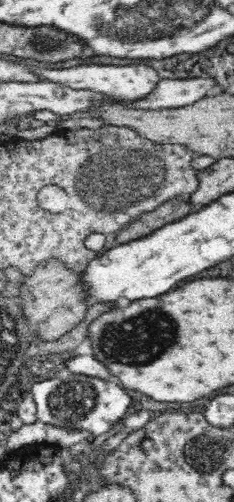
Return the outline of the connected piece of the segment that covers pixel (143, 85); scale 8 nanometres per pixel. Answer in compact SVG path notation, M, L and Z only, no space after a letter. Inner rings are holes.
M127 63L126 65L76 65L76 67L63 69L34 69L42 78L50 81L63 83L72 89L87 89L94 93L101 93L104 96L112 97L118 101L136 102L144 100L157 88L161 80L156 69L148 65L138 63Z

